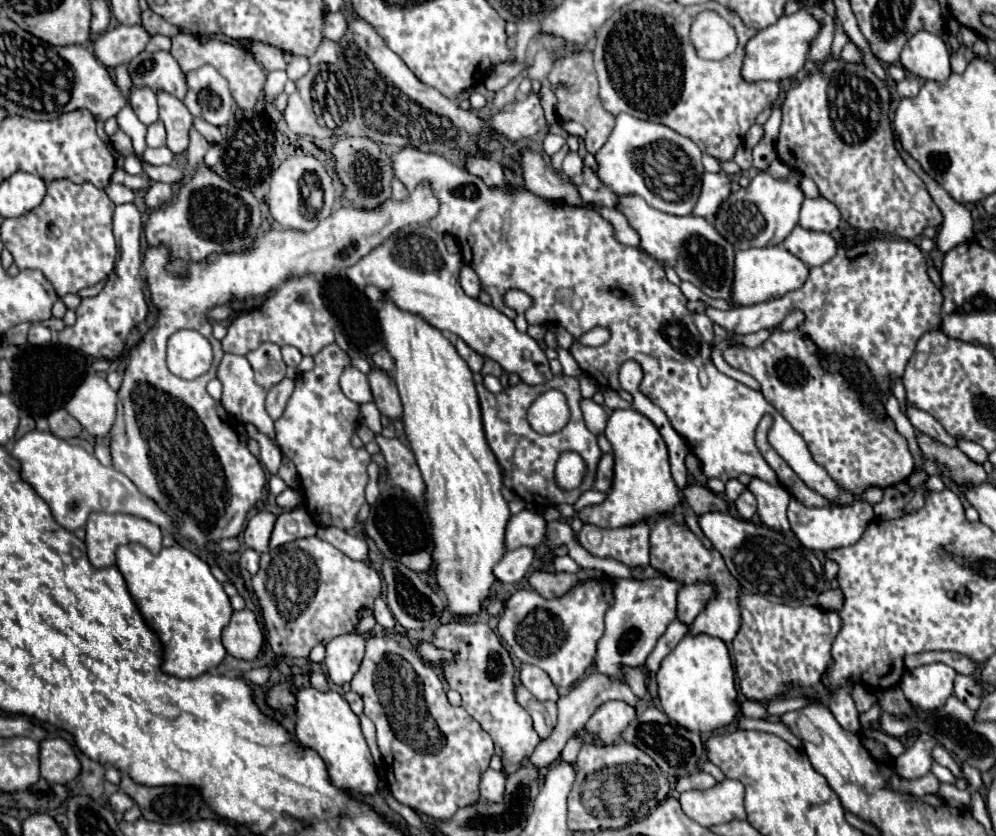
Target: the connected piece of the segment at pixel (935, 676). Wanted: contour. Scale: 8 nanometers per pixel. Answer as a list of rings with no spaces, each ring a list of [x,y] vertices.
[[[930,663],[906,671],[900,681],[908,703],[920,711],[934,711],[942,707],[954,691],[956,671],[944,663]]]

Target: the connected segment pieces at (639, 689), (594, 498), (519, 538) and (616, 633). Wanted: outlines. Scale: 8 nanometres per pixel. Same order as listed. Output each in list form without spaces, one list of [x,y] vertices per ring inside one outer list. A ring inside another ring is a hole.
[[[623,667],[625,679],[637,698],[641,699],[647,693],[645,676],[640,668]]]
[[[590,489],[590,491],[584,491],[584,495],[580,495],[580,499],[574,503],[574,511],[578,513],[582,507],[588,507],[588,505],[602,503],[604,499],[606,499],[606,495],[604,495],[604,493],[600,493],[600,491],[594,491],[594,489]]]
[[[524,509],[518,515],[512,515],[506,527],[506,549],[516,549],[522,545],[540,545],[544,541],[544,529],[544,517],[534,511]]]
[[[654,577],[654,579],[614,579],[614,603],[606,611],[606,631],[598,643],[598,653],[594,659],[594,667],[612,677],[622,677],[620,665],[640,667],[650,651],[654,649],[658,637],[666,631],[666,627],[676,619],[676,599],[682,583],[670,577]]]

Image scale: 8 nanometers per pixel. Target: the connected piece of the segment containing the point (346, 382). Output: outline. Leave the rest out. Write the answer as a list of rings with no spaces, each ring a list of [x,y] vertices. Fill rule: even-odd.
[[[352,365],[346,367],[344,375],[340,377],[340,385],[342,385],[342,393],[344,393],[348,399],[352,399],[354,403],[358,403],[358,405],[374,401],[366,375],[364,375],[362,371],[354,369]]]

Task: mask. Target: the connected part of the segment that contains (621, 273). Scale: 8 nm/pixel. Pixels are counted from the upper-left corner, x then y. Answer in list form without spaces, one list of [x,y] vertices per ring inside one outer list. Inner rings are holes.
[[[414,147],[392,153],[392,171],[408,191],[422,181],[432,185],[440,199],[440,213],[430,221],[430,227],[458,239],[464,263],[476,271],[482,289],[492,297],[492,305],[498,311],[514,319],[516,311],[504,303],[504,293],[510,289],[528,293],[534,303],[524,313],[526,321],[530,325],[562,325],[574,337],[570,353],[580,369],[600,387],[614,389],[626,401],[632,401],[632,395],[620,387],[618,371],[624,361],[636,359],[644,371],[640,391],[668,415],[672,427],[690,443],[708,479],[728,481],[746,473],[770,485],[778,485],[774,469],[768,467],[754,443],[762,415],[770,413],[774,425],[768,431],[768,443],[806,487],[840,505],[850,505],[852,501],[876,505],[882,501],[884,491],[880,487],[868,487],[860,495],[840,487],[824,467],[814,463],[806,441],[760,391],[728,379],[718,371],[710,359],[714,339],[708,343],[702,333],[696,331],[692,323],[696,313],[686,309],[686,297],[680,287],[672,285],[666,279],[664,267],[642,249],[620,245],[614,239],[612,225],[598,213],[566,203],[560,205],[536,197],[526,189],[490,189],[480,177],[452,165],[442,155],[416,151]],[[596,325],[610,329],[610,341],[600,347],[584,347],[578,343],[578,339]]]

